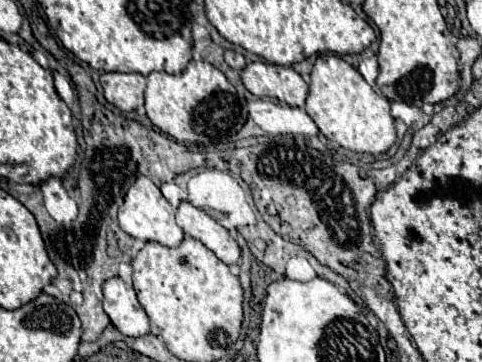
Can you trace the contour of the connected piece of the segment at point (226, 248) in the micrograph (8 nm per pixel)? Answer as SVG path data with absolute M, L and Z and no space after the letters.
M180 202L176 210L176 224L184 230L184 234L208 246L224 264L240 262L240 246L232 238L232 234L202 208L192 206L190 202Z

